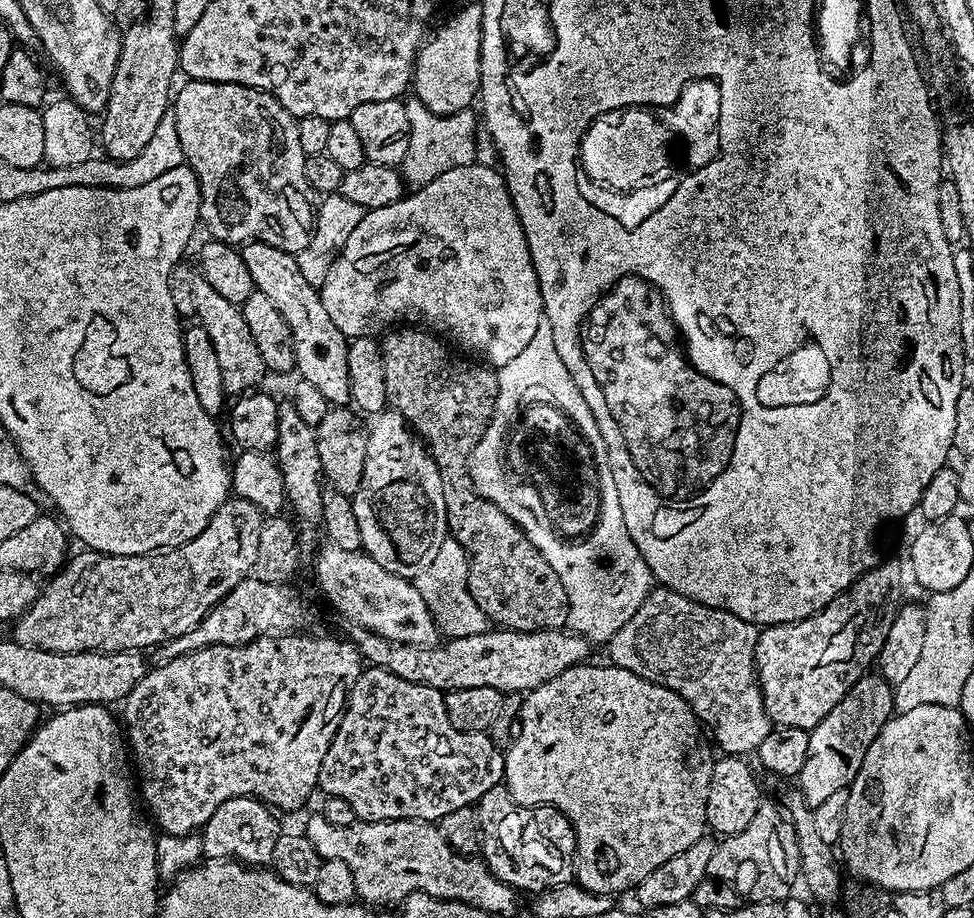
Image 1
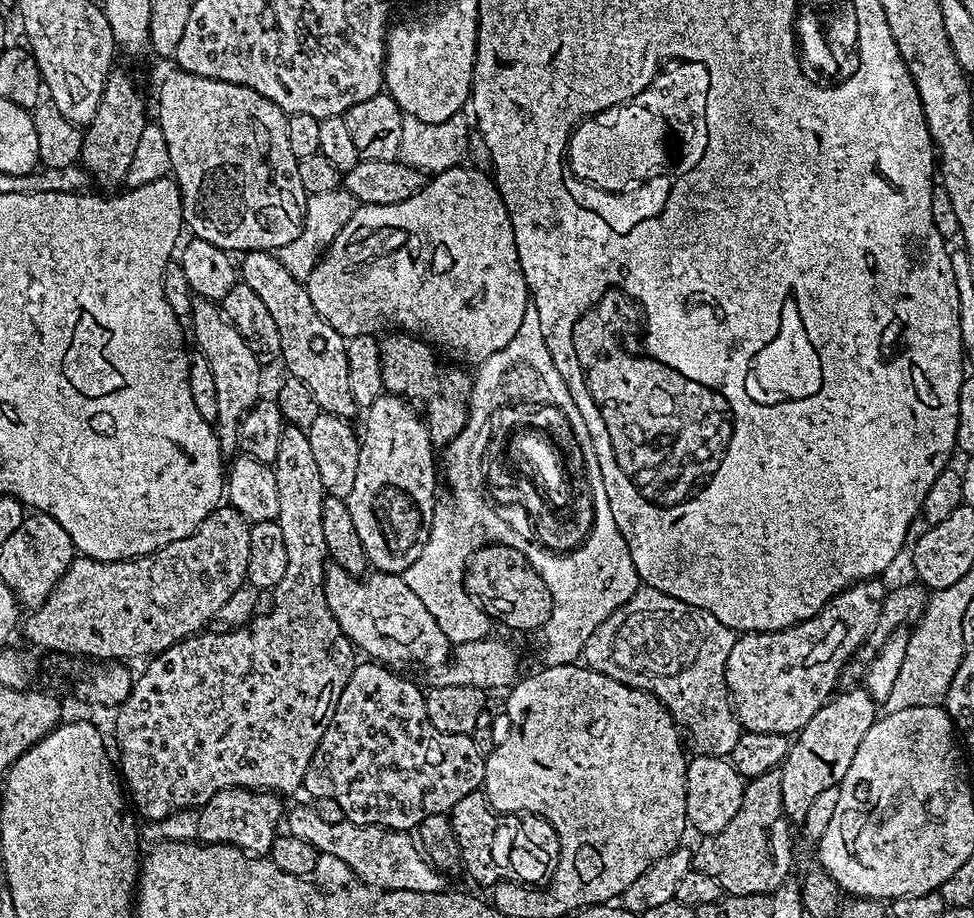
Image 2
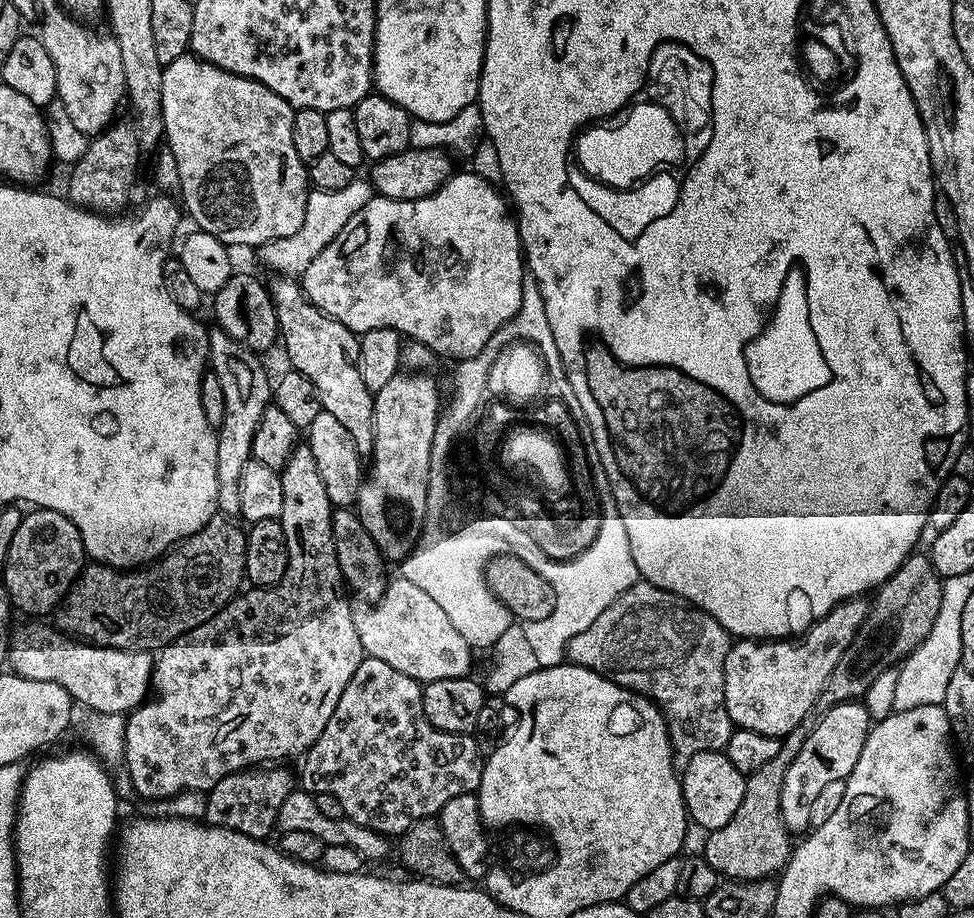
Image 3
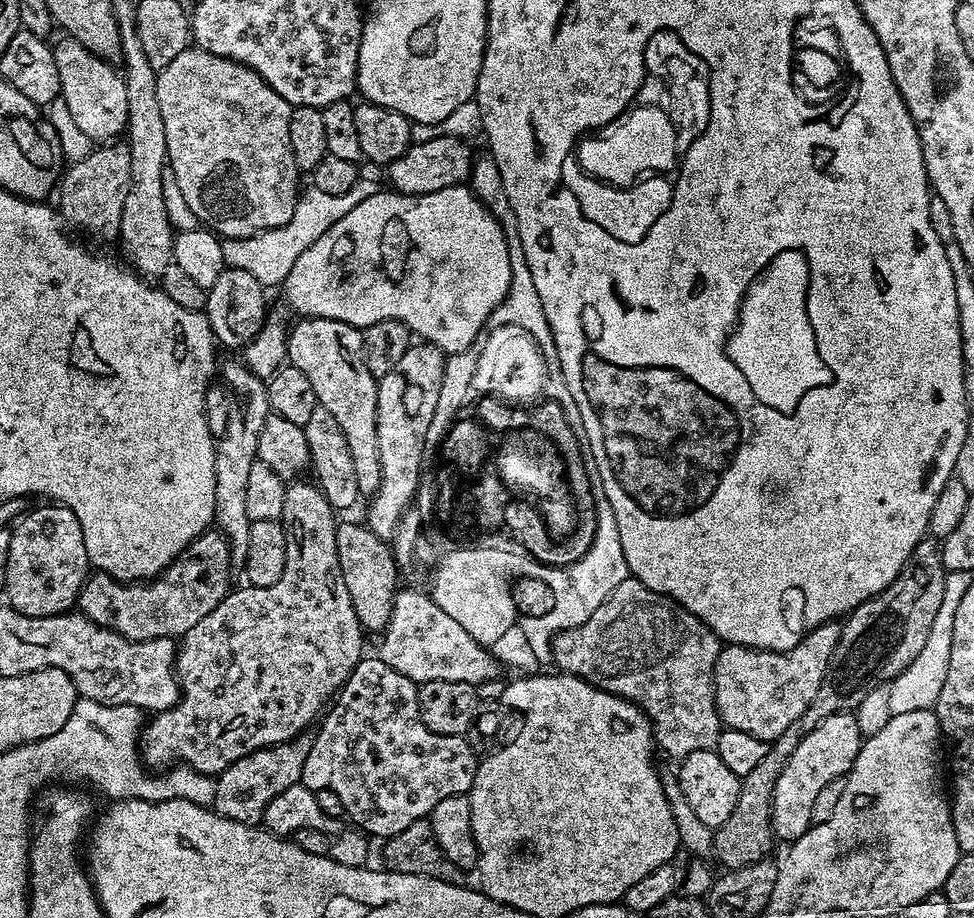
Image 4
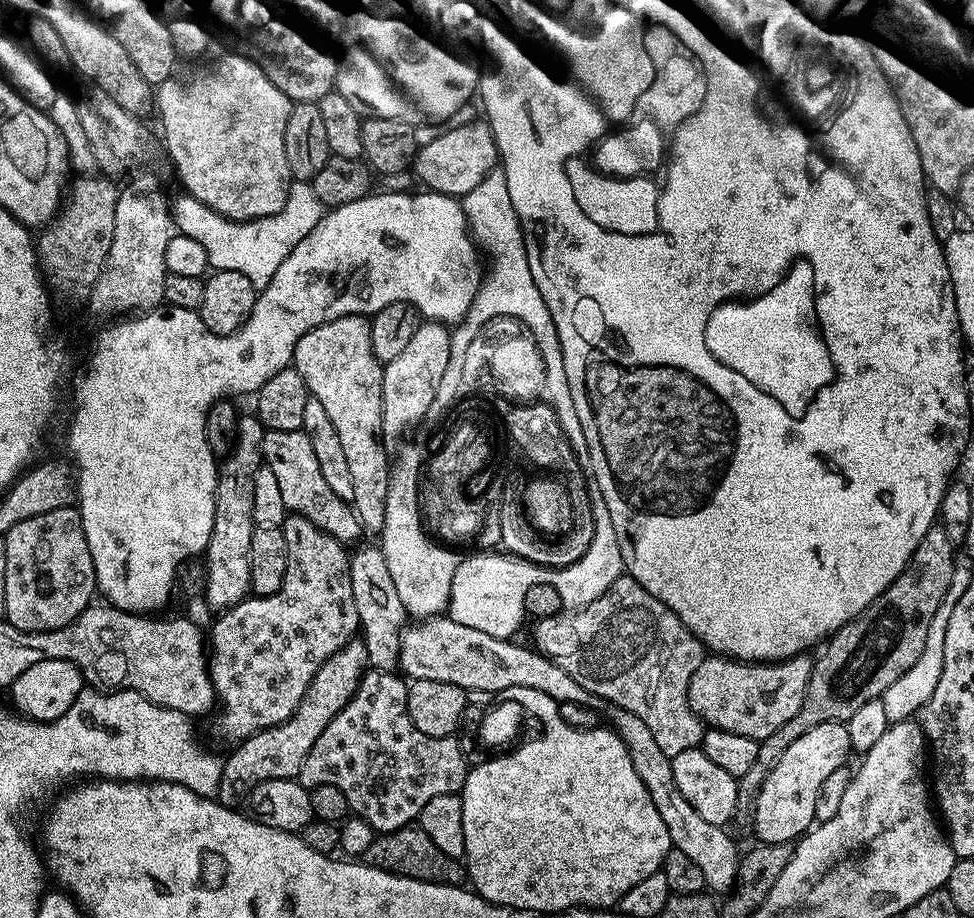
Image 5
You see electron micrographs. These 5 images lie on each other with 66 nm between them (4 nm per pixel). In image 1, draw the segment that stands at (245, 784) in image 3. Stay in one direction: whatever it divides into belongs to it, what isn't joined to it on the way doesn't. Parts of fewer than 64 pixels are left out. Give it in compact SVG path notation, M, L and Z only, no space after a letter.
M249 796L222 802L199 829L203 855L210 860L238 860L245 866L267 865L272 859L274 842L282 832L282 828L276 825L276 816L277 813L267 804Z

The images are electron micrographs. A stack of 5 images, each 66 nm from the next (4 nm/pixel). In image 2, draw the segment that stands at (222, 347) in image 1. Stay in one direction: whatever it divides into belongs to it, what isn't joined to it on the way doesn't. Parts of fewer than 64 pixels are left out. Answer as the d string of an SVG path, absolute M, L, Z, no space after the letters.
M203 298L193 299L190 317L190 336L196 339L199 355L210 362L210 374L214 374L214 390L218 397L218 414L214 421L216 437L220 440L220 450L225 457L237 455L240 447L238 426L244 415L262 398L260 392L260 364L261 357L242 338L240 331L229 322L224 315L224 309L217 301Z

